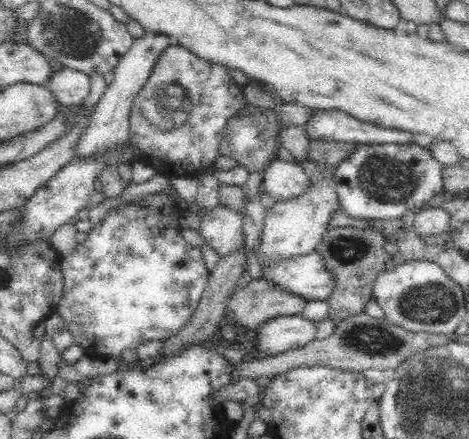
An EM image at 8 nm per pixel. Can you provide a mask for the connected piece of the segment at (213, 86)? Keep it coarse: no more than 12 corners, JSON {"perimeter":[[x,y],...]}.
{"perimeter":[[175,43],[129,138],[169,179],[219,158],[248,104],[226,66]]}

